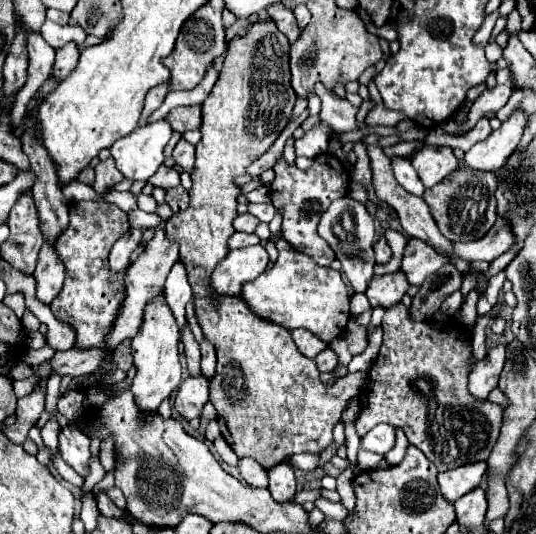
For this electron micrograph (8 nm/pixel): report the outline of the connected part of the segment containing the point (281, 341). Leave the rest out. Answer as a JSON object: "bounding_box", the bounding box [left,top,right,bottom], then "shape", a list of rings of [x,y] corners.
{"bounding_box":[166,18,366,470],"shape":[[[270,18],[252,22],[244,36],[230,40],[220,78],[202,104],[202,140],[196,144],[196,168],[192,172],[190,206],[166,222],[166,238],[180,246],[180,260],[188,272],[188,282],[194,292],[196,318],[202,326],[204,338],[214,344],[218,354],[216,376],[210,382],[210,400],[218,410],[222,436],[238,456],[252,456],[266,470],[290,454],[326,450],[332,444],[332,430],[338,424],[346,402],[360,394],[360,388],[366,380],[366,372],[354,372],[338,378],[332,388],[326,388],[326,384],[320,380],[318,368],[310,358],[300,354],[292,334],[286,328],[254,314],[242,296],[216,294],[210,282],[214,268],[228,254],[230,236],[236,232],[232,222],[238,216],[236,208],[242,188],[234,182],[234,178],[244,176],[246,168],[274,144],[274,140],[284,130],[288,116],[292,114],[296,94],[290,86],[288,52],[290,42]]]}

